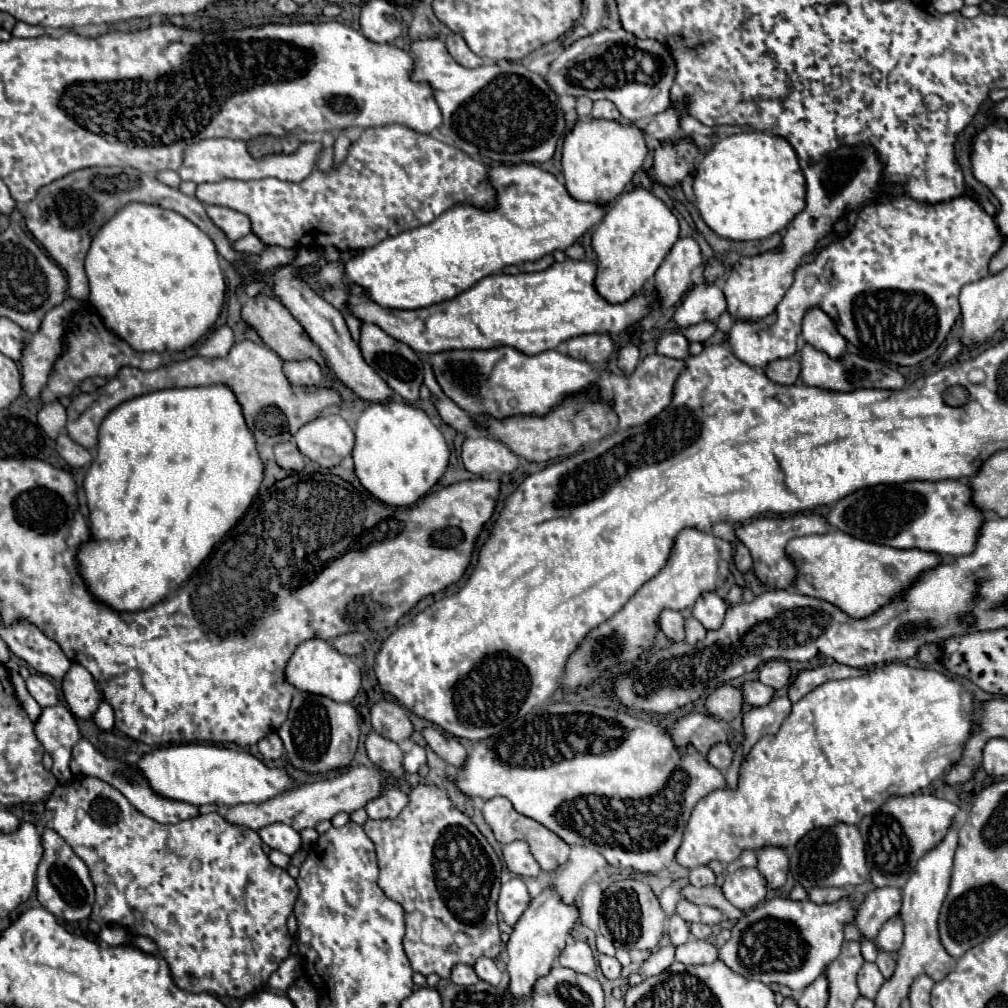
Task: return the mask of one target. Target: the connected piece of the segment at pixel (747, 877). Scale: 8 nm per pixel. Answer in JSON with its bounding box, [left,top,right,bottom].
[723,868,767,910]

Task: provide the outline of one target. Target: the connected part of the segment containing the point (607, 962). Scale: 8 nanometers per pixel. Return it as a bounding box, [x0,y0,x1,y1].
[599,954,621,980]

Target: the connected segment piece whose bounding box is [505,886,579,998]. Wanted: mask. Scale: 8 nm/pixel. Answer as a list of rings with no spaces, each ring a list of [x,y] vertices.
[[[547,886],[537,898],[533,898],[513,926],[513,934],[505,946],[507,950],[507,970],[509,970],[509,992],[513,998],[521,998],[531,992],[535,980],[545,976],[551,970],[553,960],[565,948],[565,938],[571,934],[575,922],[579,918],[579,910],[575,904],[565,904],[553,886]]]

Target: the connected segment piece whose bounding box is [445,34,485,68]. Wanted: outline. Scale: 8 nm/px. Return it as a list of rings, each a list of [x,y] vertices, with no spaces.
[[[449,34],[447,40],[445,40],[445,44],[447,44],[447,50],[451,52],[451,56],[453,56],[459,64],[463,64],[465,68],[477,68],[477,66],[481,66],[481,64],[485,62],[483,58],[479,58],[477,54],[473,54],[473,52],[469,50],[467,42],[465,42],[459,34]]]

